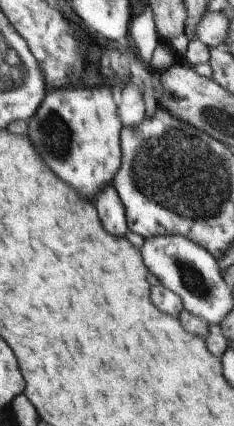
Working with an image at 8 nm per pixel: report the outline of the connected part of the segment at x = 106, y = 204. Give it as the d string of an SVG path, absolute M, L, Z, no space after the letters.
M112 184L105 186L103 190L99 190L93 198L94 206L99 214L103 228L109 234L121 238L125 236L129 227L125 216L125 209L121 198L117 194Z

